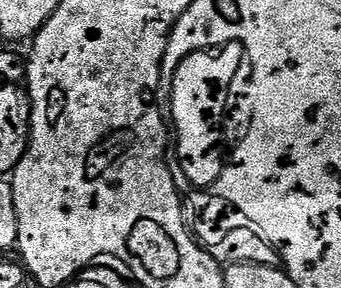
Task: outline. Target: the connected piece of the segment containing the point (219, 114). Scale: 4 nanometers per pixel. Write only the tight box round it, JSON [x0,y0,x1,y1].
[169,41,246,189]

